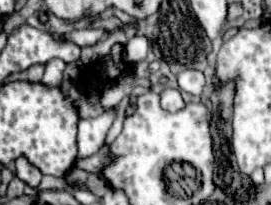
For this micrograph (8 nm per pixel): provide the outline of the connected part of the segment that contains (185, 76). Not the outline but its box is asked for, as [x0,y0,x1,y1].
[177,70,205,96]

